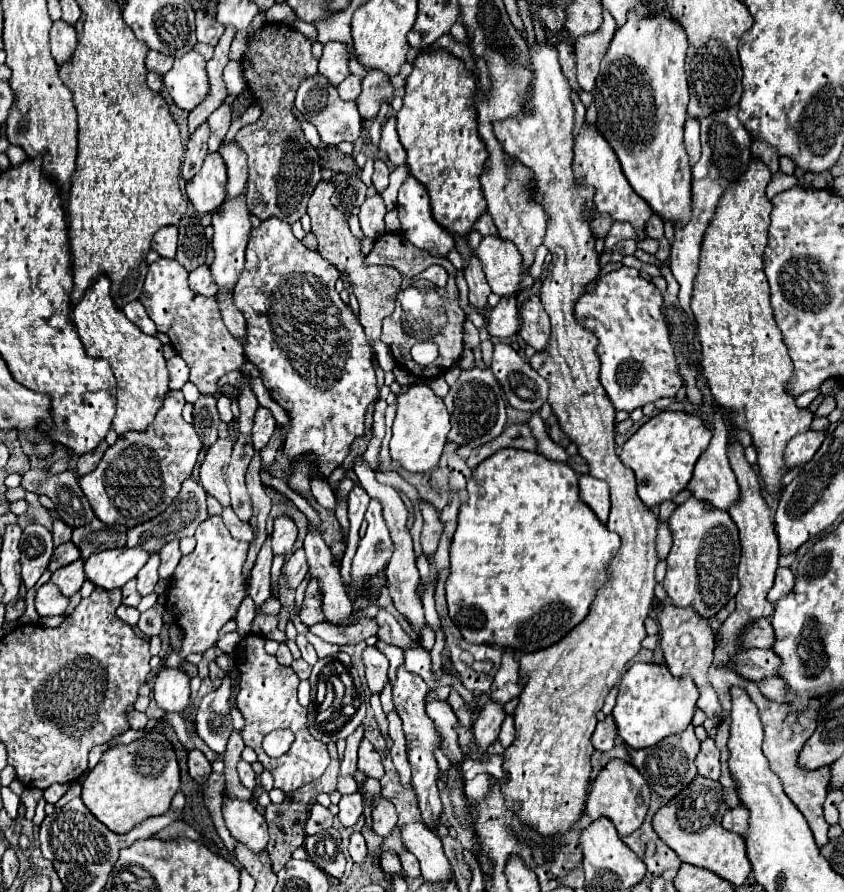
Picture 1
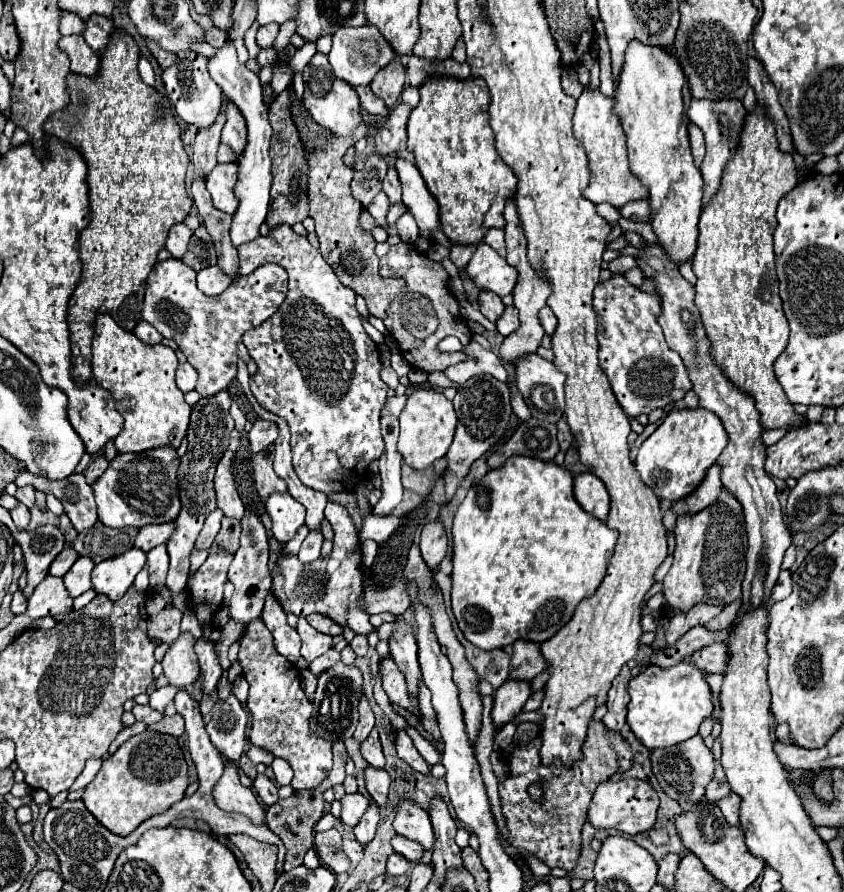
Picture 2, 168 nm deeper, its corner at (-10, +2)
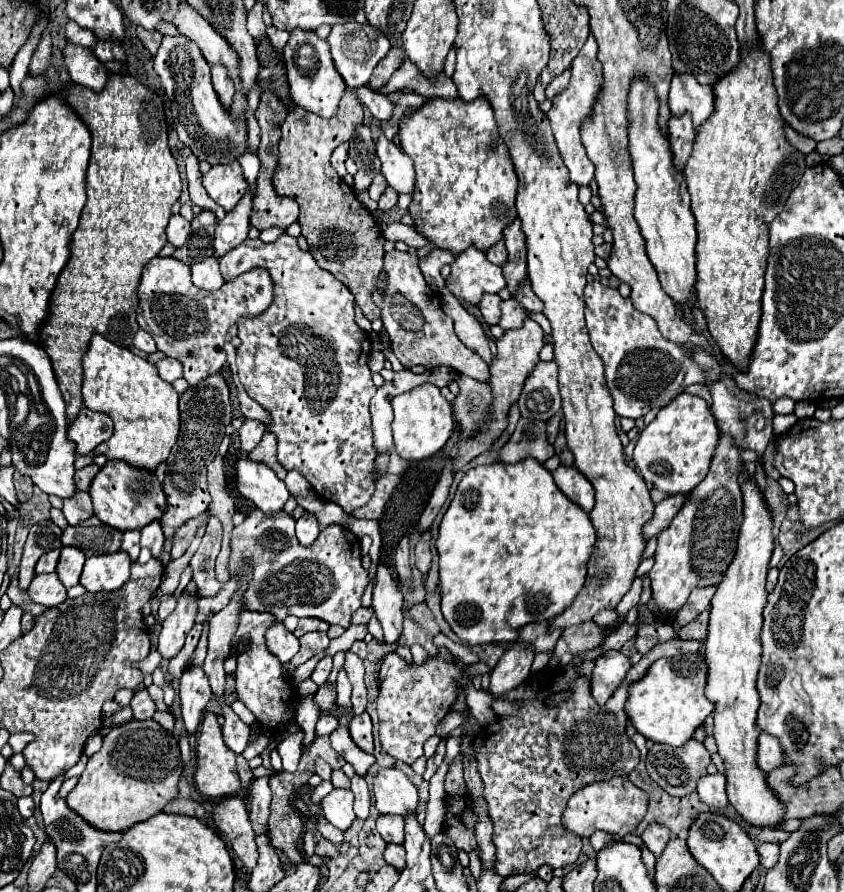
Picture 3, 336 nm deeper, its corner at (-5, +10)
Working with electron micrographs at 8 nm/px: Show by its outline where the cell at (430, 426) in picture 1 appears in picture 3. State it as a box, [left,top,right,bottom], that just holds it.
[393,385,455,461]

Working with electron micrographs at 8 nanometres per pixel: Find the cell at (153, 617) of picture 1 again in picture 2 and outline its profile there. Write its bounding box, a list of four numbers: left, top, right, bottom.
[148,607,182,643]

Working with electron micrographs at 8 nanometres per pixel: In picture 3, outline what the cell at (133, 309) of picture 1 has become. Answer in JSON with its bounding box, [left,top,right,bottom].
[133,331,157,353]

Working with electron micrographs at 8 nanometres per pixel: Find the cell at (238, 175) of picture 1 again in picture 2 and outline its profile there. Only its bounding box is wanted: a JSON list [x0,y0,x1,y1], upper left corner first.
[222,105,246,157]

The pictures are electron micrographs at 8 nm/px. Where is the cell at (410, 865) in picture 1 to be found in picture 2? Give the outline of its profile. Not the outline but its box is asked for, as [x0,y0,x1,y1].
[392,835,424,863]

